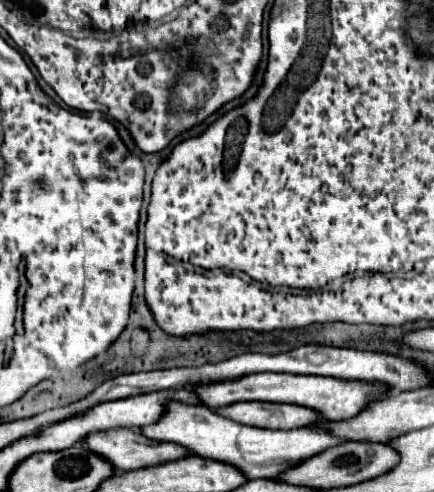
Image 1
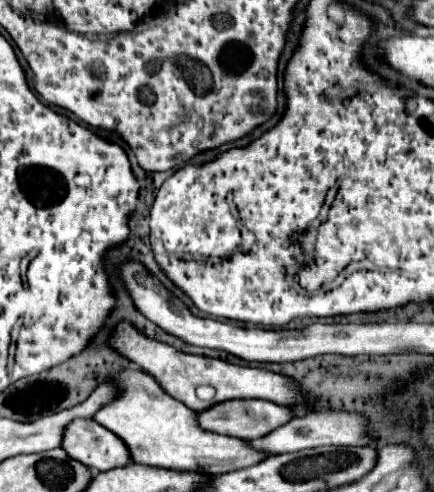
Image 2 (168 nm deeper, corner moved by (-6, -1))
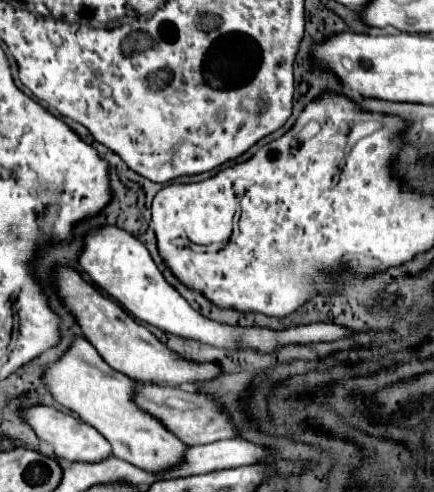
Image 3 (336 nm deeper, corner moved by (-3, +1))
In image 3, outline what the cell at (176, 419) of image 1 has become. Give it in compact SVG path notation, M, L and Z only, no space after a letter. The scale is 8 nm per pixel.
M79 334L73 336L71 346L49 364L43 372L45 388L53 400L67 410L75 412L83 422L93 426L111 444L111 452L121 458L153 472L153 468L165 468L165 464L175 464L177 456L185 452L185 444L175 436L169 436L153 416L145 416L133 404L133 382L125 374L109 368L97 350Z

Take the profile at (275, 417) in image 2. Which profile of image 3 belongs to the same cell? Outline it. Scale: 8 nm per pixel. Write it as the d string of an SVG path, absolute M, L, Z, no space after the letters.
M135 380L135 394L133 394L135 404L157 418L169 432L173 432L183 444L187 446L197 446L197 444L211 444L223 438L235 438L237 430L231 426L229 418L219 412L217 402L199 392L187 392L179 386L163 386L163 384L145 384Z

